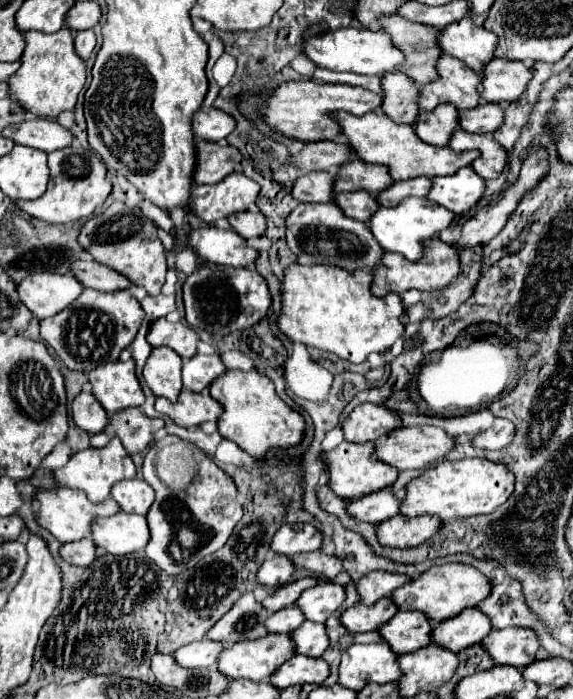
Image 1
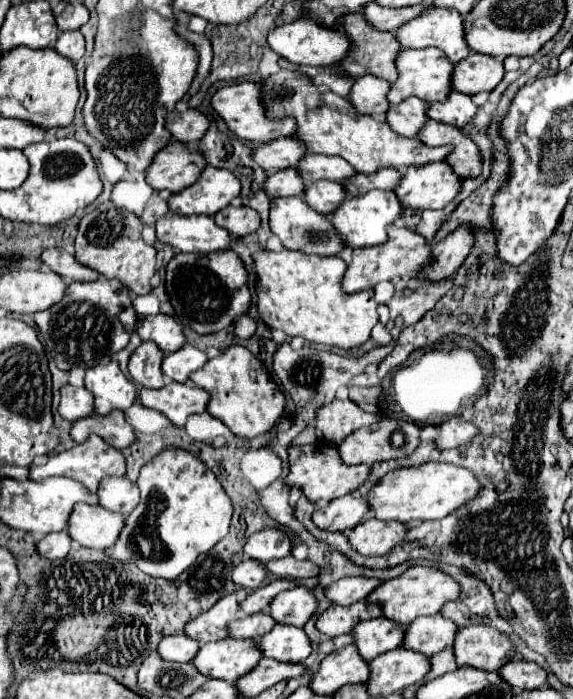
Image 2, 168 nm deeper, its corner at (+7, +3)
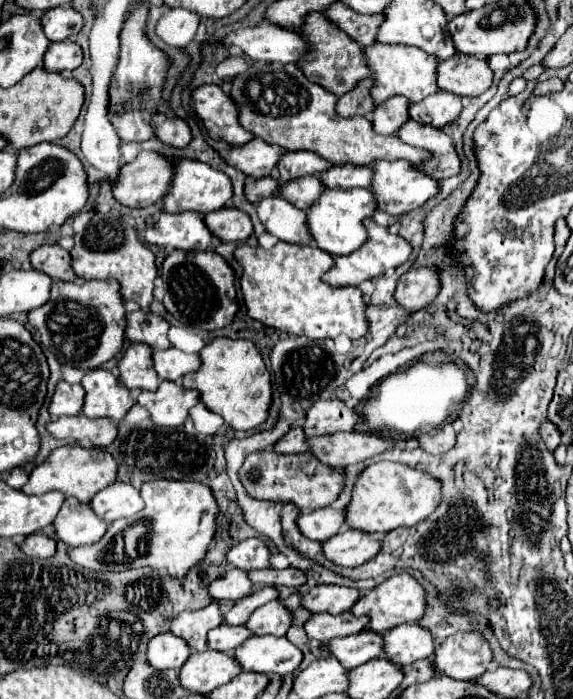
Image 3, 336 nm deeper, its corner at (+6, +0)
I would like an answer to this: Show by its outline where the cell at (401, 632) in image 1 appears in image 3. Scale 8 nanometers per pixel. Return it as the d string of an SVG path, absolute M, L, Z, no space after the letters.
M362 629L358 633L328 641L328 649L346 669L354 669L384 653L384 635L372 629Z

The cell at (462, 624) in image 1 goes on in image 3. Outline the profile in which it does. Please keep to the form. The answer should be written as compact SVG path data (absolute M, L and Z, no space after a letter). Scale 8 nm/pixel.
M416 623L400 625L392 631L386 631L384 641L386 659L392 659L392 663L400 667L420 659L428 659L436 651L436 637Z

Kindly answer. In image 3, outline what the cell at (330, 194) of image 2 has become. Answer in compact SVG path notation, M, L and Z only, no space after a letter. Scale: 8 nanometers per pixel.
M312 175L312 177L296 179L296 183L284 183L280 189L280 195L286 201L290 201L292 205L296 205L298 209L308 211L308 207L312 207L312 203L316 203L316 199L320 199L324 189L326 187L320 181L320 177Z

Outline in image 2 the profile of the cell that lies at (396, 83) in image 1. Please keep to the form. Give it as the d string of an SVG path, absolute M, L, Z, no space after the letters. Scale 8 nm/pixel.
M363 76L353 82L353 88L349 92L351 104L359 114L385 114L389 108L387 102L387 90L389 82L375 76Z

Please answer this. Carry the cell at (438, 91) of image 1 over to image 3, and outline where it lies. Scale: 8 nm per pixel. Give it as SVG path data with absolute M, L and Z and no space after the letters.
M374 43L372 47L364 47L364 55L366 55L370 69L374 71L372 99L376 105L384 103L386 99L394 95L404 95L412 103L416 103L440 91L440 87L436 85L438 59L434 55L428 55L426 51L420 51L418 47L396 47L396 45Z

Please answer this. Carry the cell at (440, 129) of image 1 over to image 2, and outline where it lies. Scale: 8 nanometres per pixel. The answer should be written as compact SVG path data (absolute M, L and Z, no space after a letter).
M409 96L407 100L403 100L403 104L391 106L387 110L387 124L395 134L405 138L415 138L421 126L429 120L427 108L429 108L427 102Z

